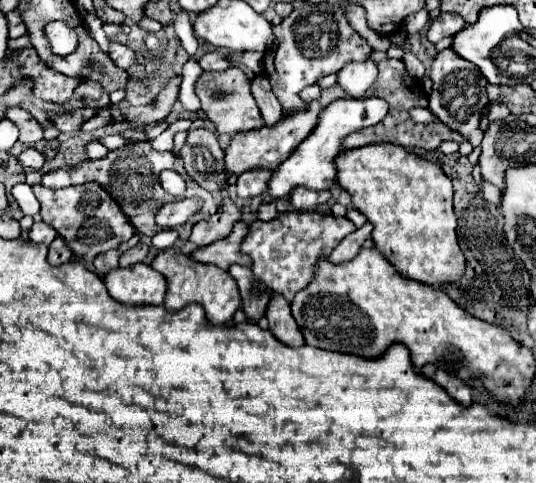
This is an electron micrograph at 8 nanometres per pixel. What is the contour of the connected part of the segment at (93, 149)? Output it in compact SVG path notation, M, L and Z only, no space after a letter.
M91 141L86 145L86 153L90 159L101 159L106 156L108 149L98 141Z

